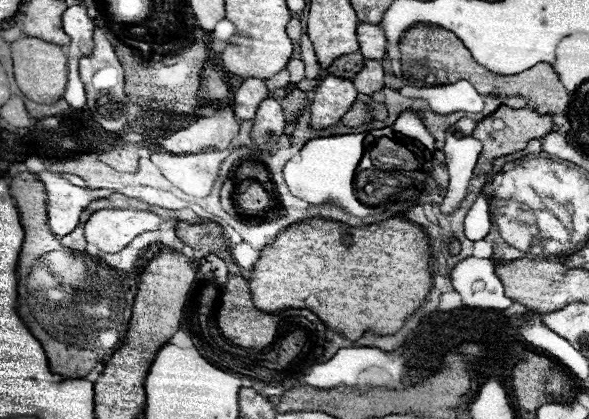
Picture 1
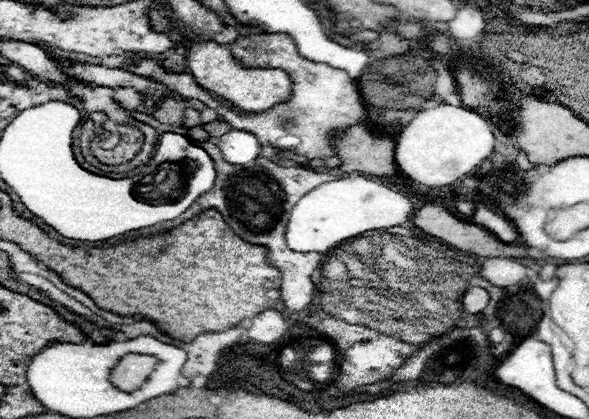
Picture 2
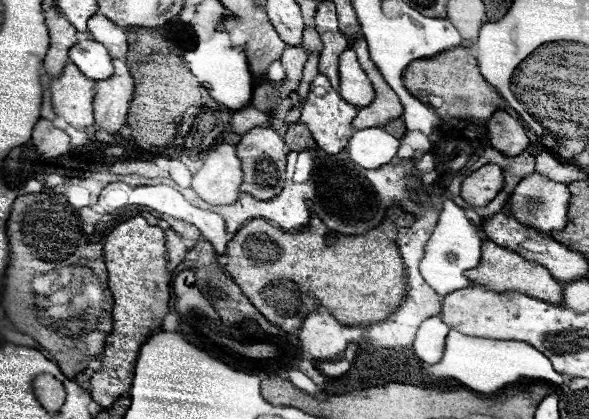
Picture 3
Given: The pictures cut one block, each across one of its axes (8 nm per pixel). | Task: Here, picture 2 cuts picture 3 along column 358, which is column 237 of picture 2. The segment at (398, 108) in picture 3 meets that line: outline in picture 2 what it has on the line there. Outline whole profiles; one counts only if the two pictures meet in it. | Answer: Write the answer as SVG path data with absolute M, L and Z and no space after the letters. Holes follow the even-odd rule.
M288 34L240 36L228 48L230 48L232 56L236 58L236 62L240 62L242 66L250 66L250 68L270 66L270 68L286 70L286 74L290 74L290 80L292 80L290 100L286 100L284 104L278 104L278 106L274 106L274 108L270 108L270 110L266 110L262 114L250 114L250 112L232 110L232 108L224 106L222 102L218 102L218 98L214 98L200 84L196 84L196 80L190 74L166 72L162 68L162 58L160 56L144 56L144 58L128 56L126 62L120 68L130 70L132 74L142 74L146 78L154 78L156 82L162 82L164 86L168 86L170 90L182 94L184 98L194 98L194 100L204 102L208 108L216 110L218 118L226 120L232 128L256 134L256 138L260 140L262 146L270 144L274 148L290 150L290 152L294 152L298 156L306 156L306 158L334 156L334 148L328 144L328 132L330 130L346 130L346 128L350 128L352 124L356 124L356 122L360 122L364 118L364 108L360 104L360 94L358 94L354 82L348 78L348 74L344 70L336 70L336 68L330 68L326 64L316 64L316 62L308 62L308 60L300 58L298 52L296 52L296 46L294 46L292 38L288 38ZM284 114L292 114L296 118L294 128L284 130L284 128L278 126L276 120L280 116L284 116Z

